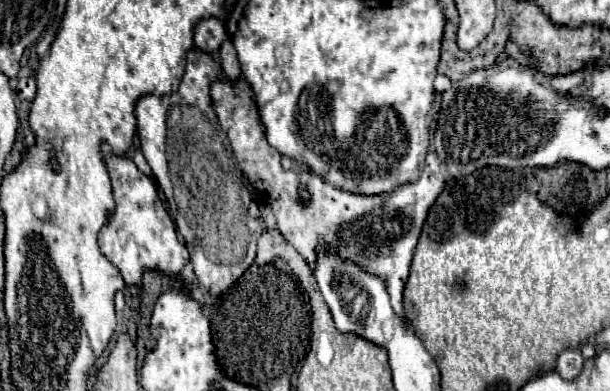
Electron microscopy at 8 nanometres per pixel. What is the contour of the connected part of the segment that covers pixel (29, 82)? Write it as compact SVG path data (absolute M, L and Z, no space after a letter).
M23 76L23 78L19 78L17 92L19 92L19 98L23 98L23 100L33 100L33 98L35 98L35 92L37 92L35 78L33 78L33 76Z

